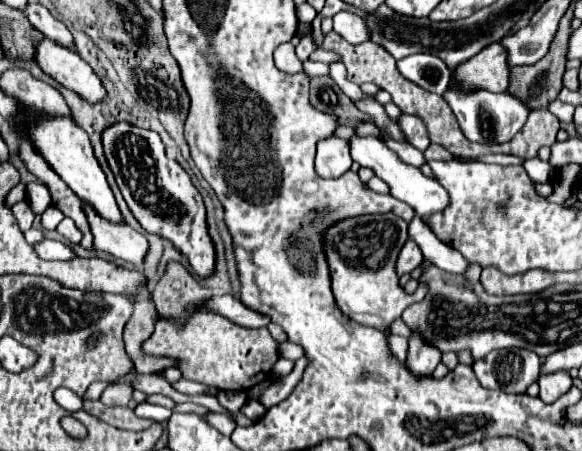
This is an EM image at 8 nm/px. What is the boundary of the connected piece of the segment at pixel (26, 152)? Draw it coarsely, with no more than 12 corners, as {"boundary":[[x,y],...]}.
{"boundary":[[19,136],[21,158],[49,188],[53,204],[83,232],[81,246],[93,248],[83,204],[45,164],[31,142]]}

